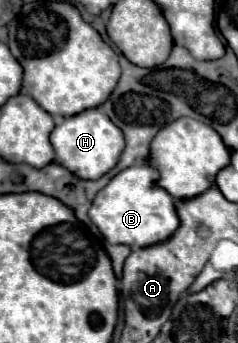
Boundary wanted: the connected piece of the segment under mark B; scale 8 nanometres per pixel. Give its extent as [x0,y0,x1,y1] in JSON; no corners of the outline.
[88,164,180,248]

